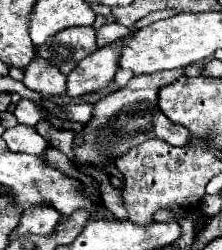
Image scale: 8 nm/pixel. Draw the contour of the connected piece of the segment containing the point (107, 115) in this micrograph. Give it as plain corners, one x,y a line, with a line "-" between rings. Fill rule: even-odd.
171,69
171,71
161,71
155,75
135,75
123,89
101,97
93,105
93,115
103,115
99,121
93,117
85,127
83,127
83,145
77,147
73,153
73,165
79,167
95,167
99,171
107,171
109,165
115,165
115,159
125,155
127,151
133,149
133,145
141,145
149,139
163,139
169,145
183,147
189,141
189,131
185,127
179,127
171,123
157,107
157,93
161,87
173,83
183,75
183,69
-
107,143
121,143
121,145
107,145

